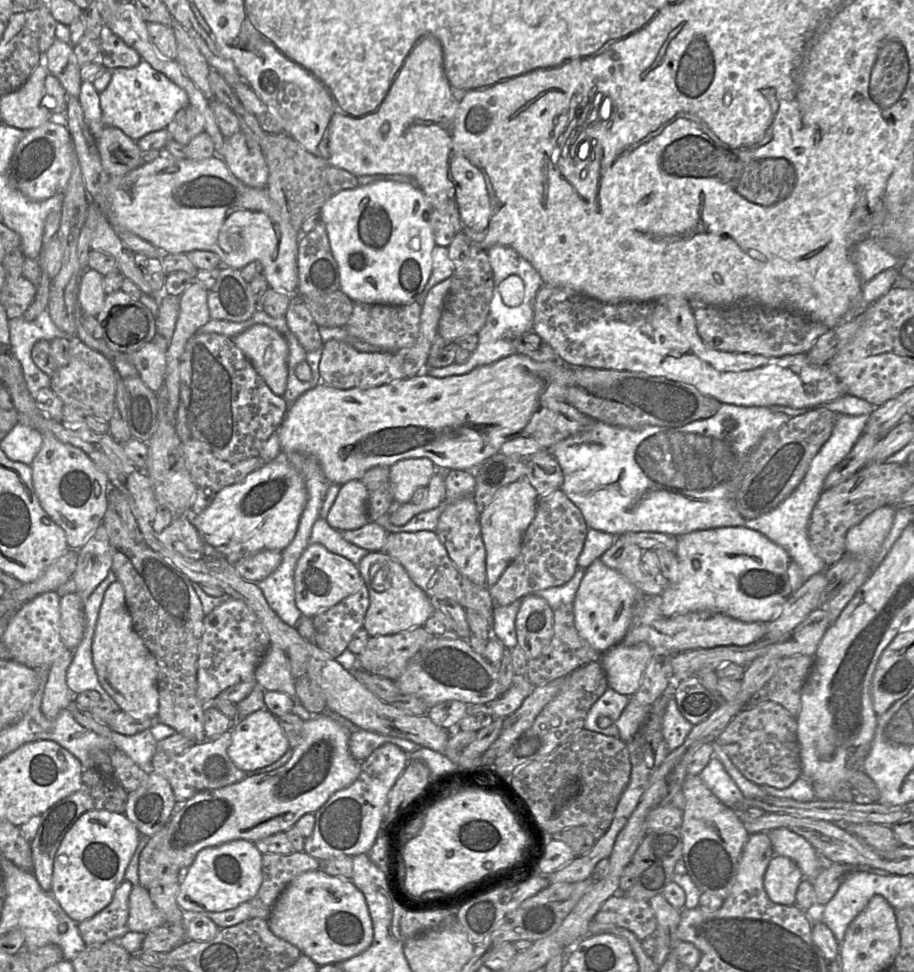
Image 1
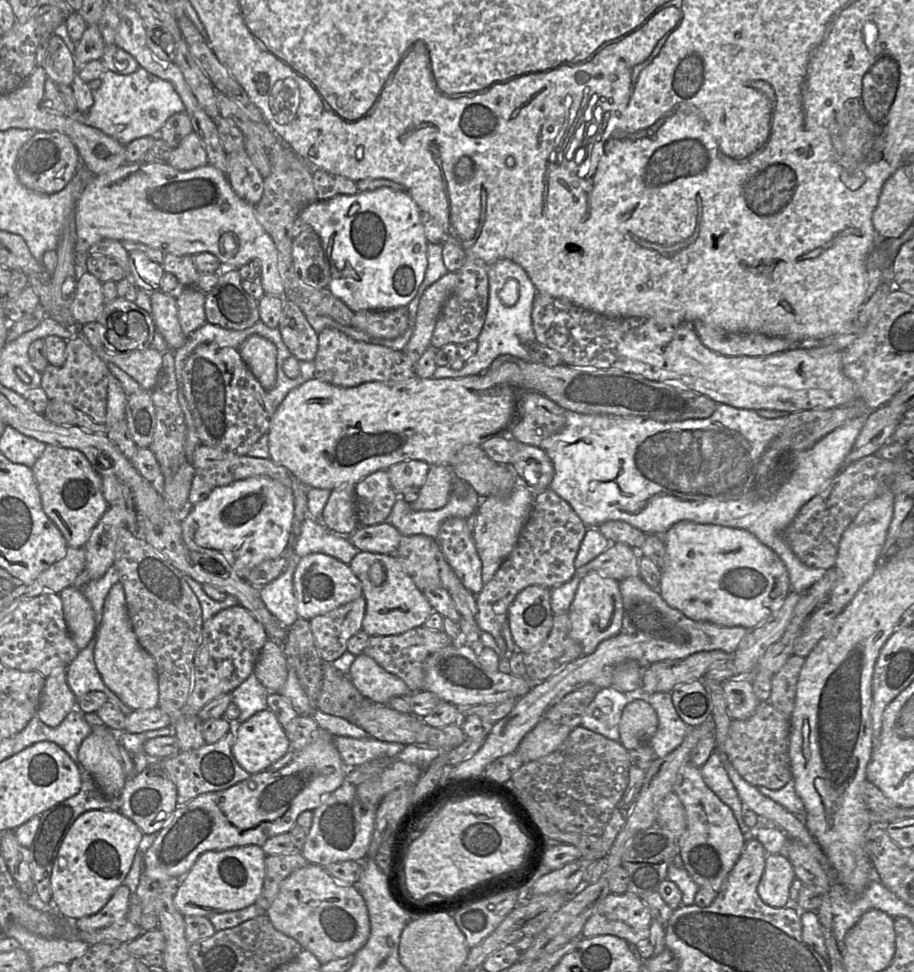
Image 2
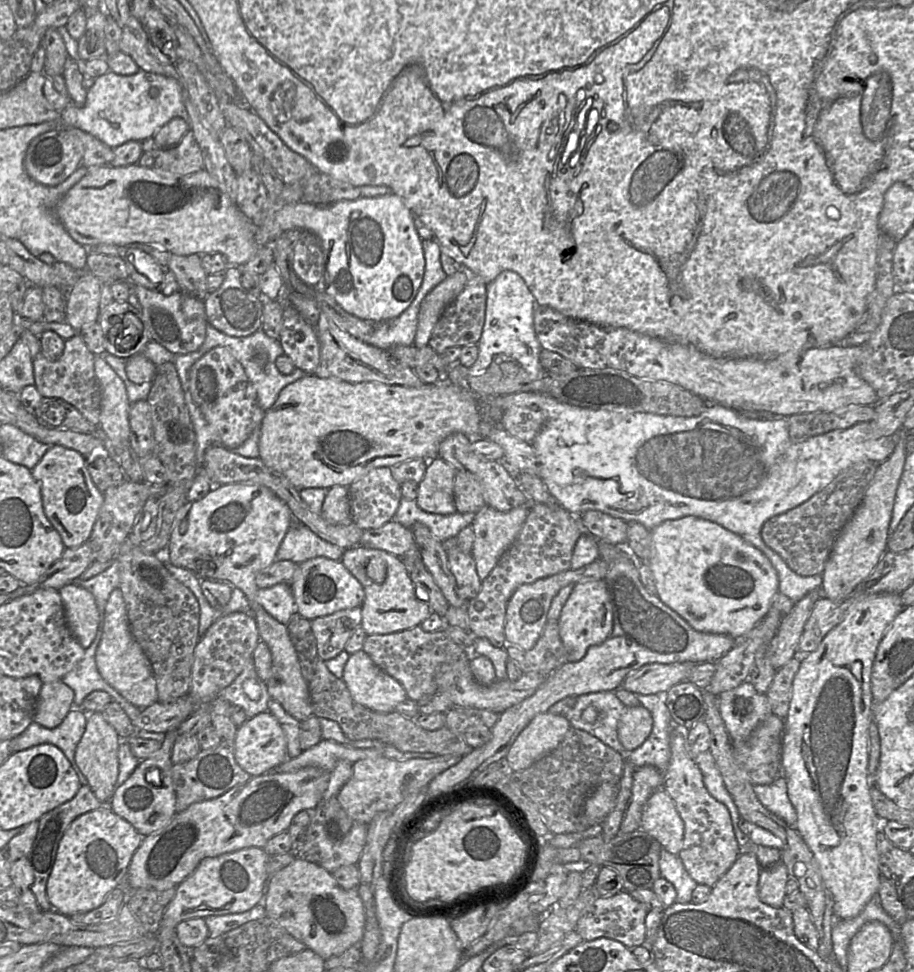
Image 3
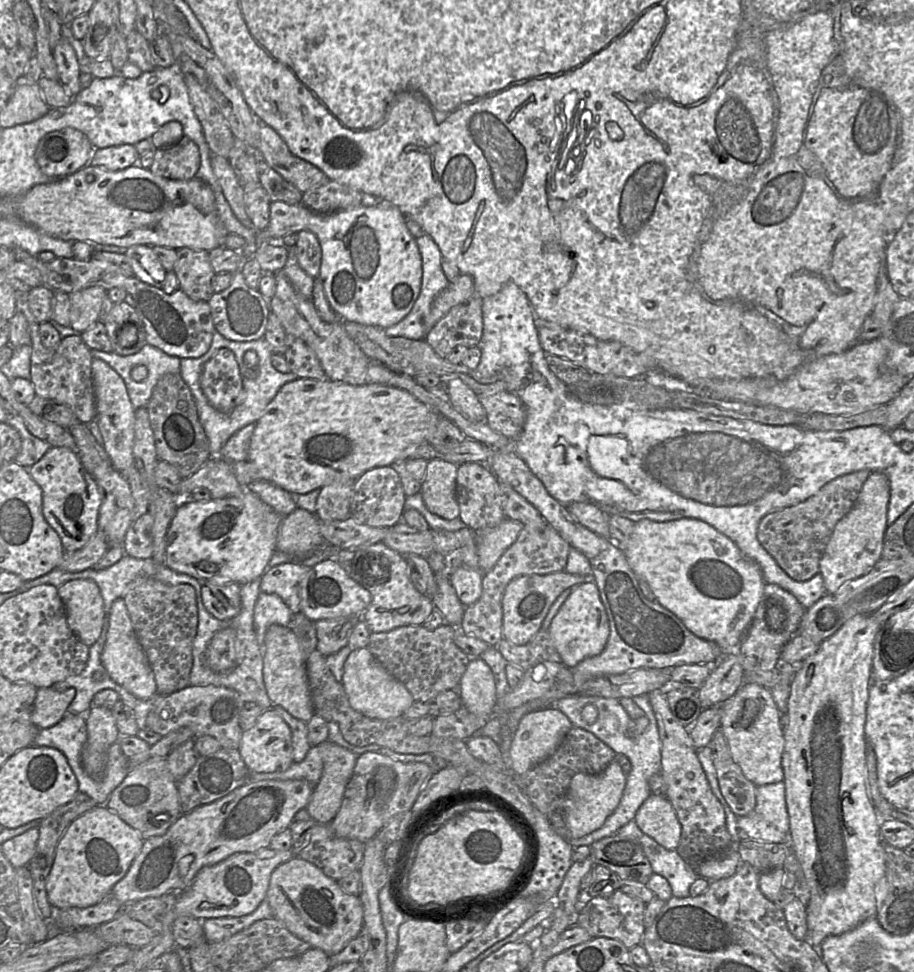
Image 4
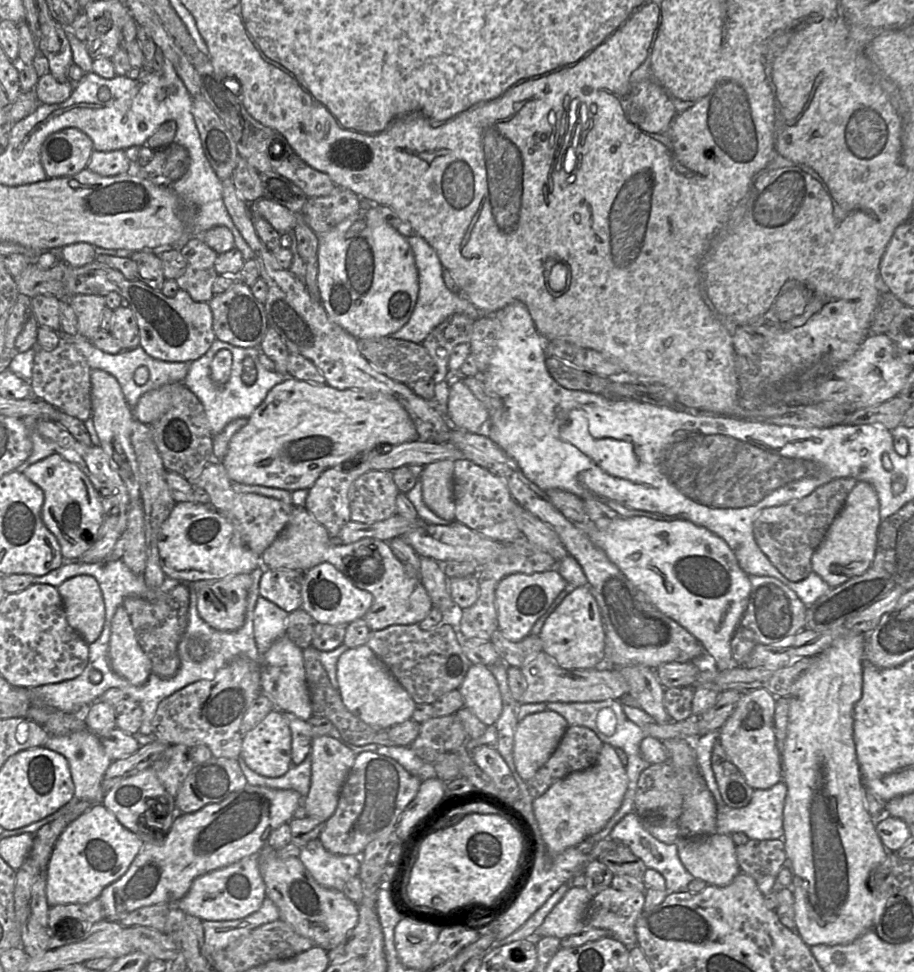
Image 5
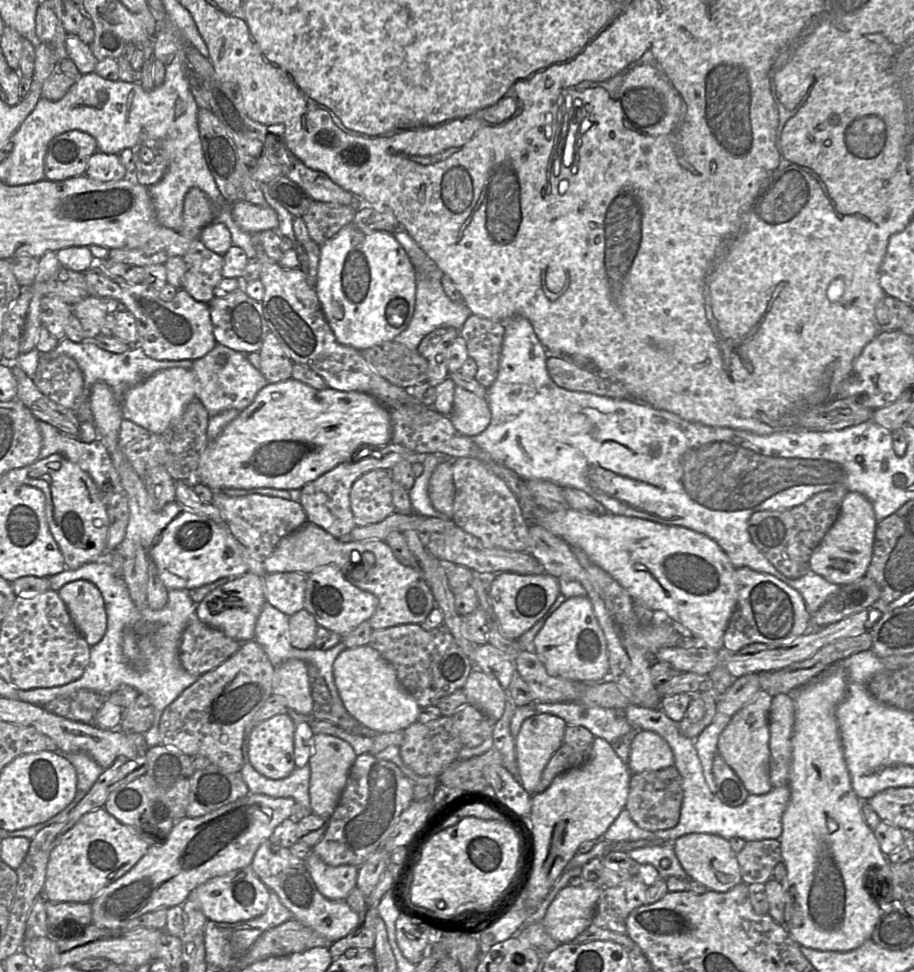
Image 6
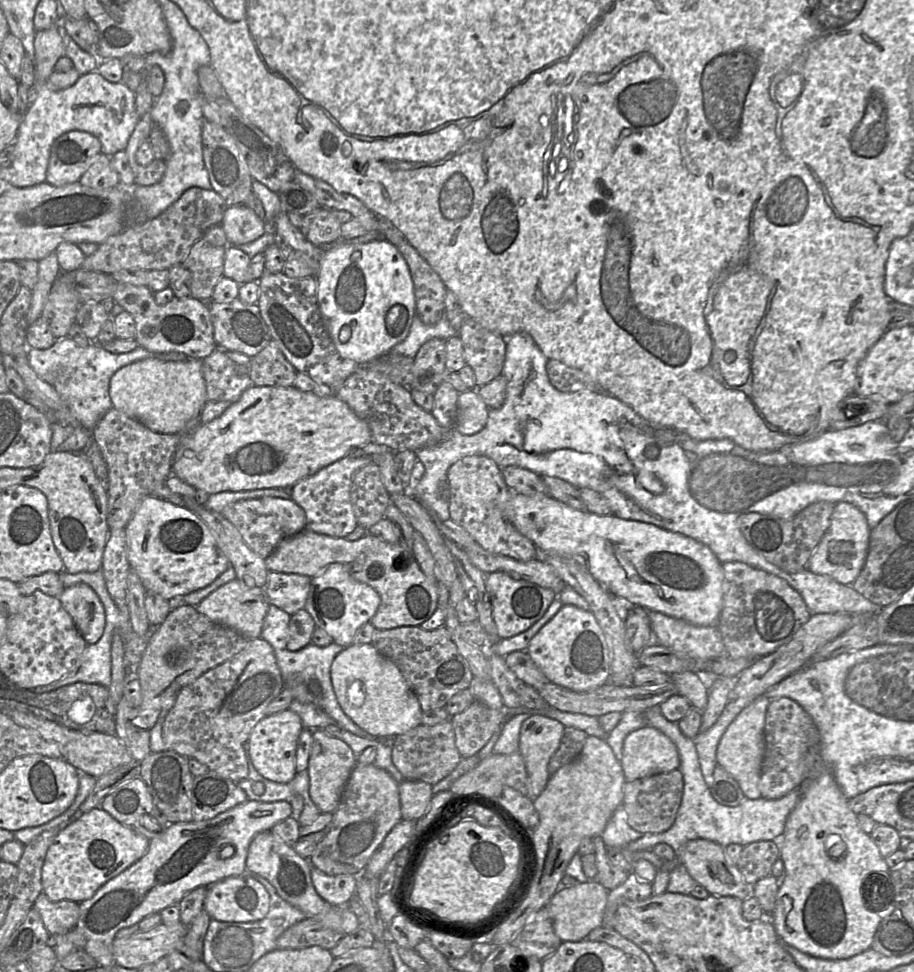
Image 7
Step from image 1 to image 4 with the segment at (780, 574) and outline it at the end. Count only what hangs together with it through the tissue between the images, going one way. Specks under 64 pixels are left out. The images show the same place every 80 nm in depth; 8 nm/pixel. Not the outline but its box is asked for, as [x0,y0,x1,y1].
[622,518,766,656]

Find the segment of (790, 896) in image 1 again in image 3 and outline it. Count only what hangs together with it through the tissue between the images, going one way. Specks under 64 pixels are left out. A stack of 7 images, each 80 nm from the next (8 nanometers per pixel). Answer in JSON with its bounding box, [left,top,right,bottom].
[758,861,789,907]

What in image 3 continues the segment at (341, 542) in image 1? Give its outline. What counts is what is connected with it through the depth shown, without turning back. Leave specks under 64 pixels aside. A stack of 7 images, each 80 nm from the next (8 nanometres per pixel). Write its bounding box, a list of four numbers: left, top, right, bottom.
[275,520,345,564]

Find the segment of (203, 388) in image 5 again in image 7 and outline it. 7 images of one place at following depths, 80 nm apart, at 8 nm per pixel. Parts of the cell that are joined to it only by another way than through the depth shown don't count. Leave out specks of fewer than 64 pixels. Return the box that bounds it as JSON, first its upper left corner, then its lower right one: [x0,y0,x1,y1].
[201,347,253,403]

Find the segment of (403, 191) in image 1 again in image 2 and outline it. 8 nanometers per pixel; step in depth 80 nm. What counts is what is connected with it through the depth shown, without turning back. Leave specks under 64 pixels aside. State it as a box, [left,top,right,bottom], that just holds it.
[298,187,428,312]

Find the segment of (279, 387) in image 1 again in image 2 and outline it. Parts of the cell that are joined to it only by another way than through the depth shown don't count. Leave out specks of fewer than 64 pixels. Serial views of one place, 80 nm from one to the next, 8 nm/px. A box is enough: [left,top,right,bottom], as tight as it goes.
[238,335,277,391]

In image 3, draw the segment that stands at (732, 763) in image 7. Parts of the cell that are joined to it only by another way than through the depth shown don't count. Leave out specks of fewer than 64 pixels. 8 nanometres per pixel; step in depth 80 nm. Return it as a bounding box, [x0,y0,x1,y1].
[719,680,772,744]

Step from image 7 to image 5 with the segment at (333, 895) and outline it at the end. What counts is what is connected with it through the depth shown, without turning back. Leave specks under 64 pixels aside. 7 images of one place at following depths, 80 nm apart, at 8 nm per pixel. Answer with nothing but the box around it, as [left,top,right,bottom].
[299,838,361,892]

